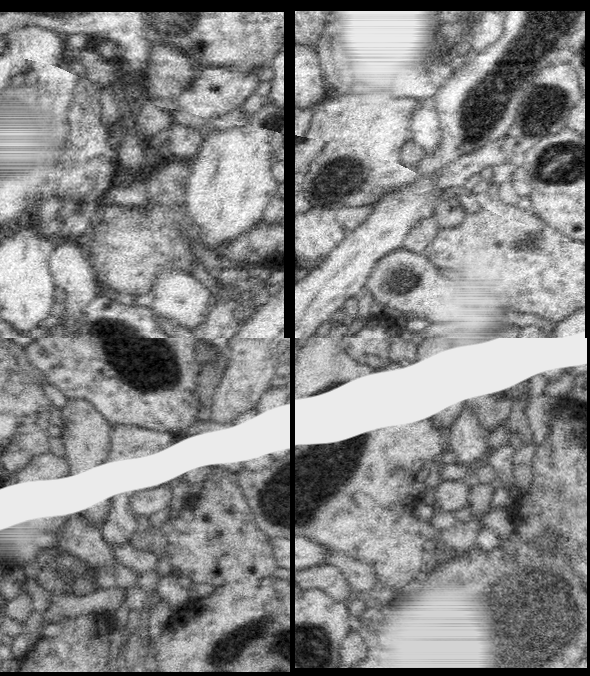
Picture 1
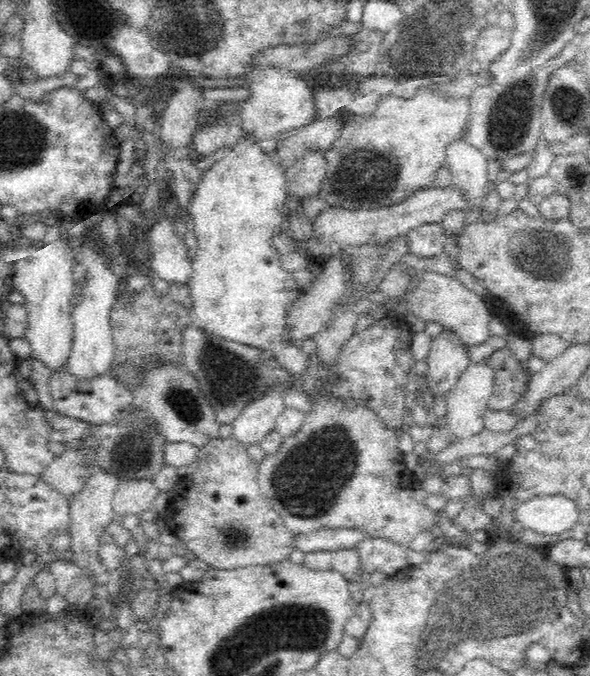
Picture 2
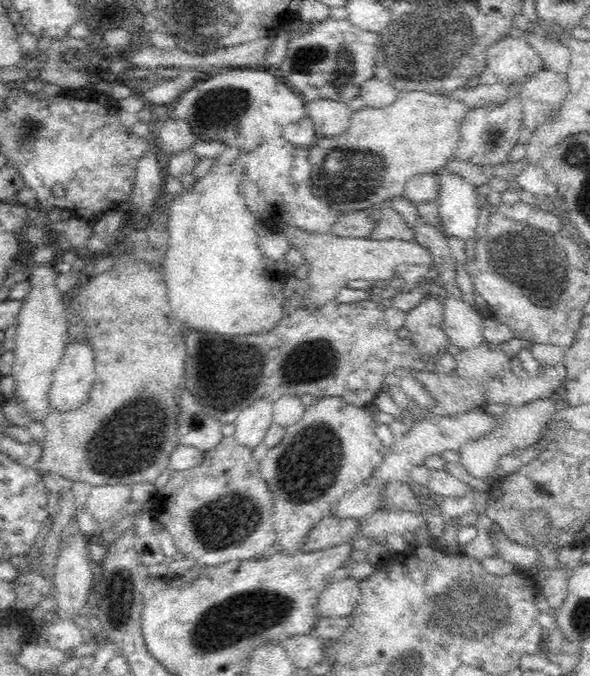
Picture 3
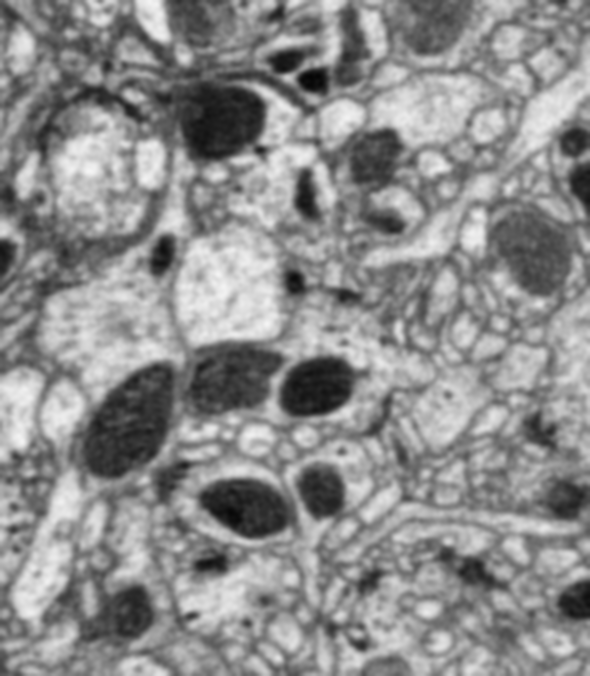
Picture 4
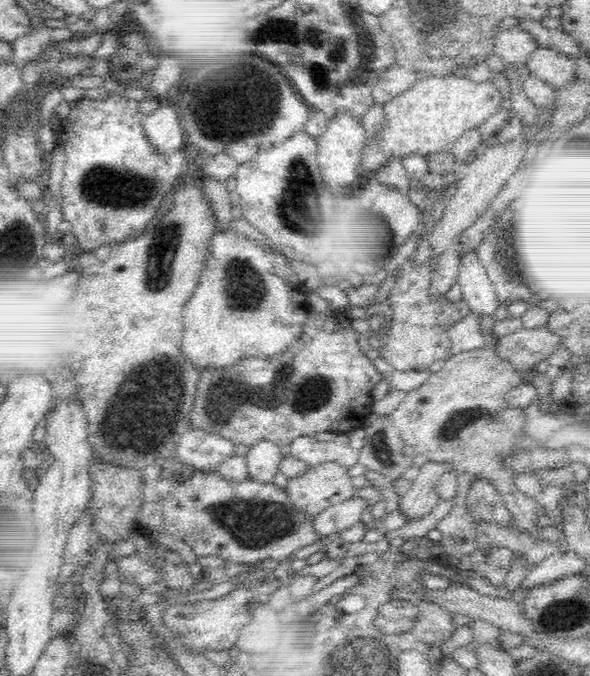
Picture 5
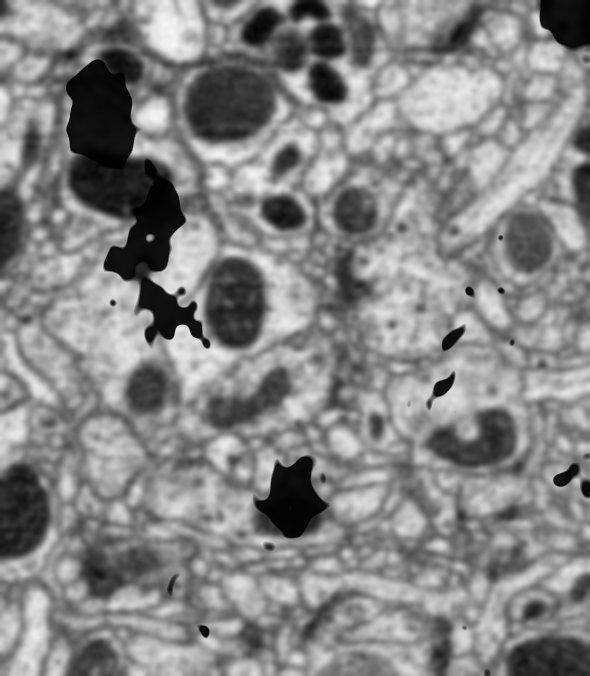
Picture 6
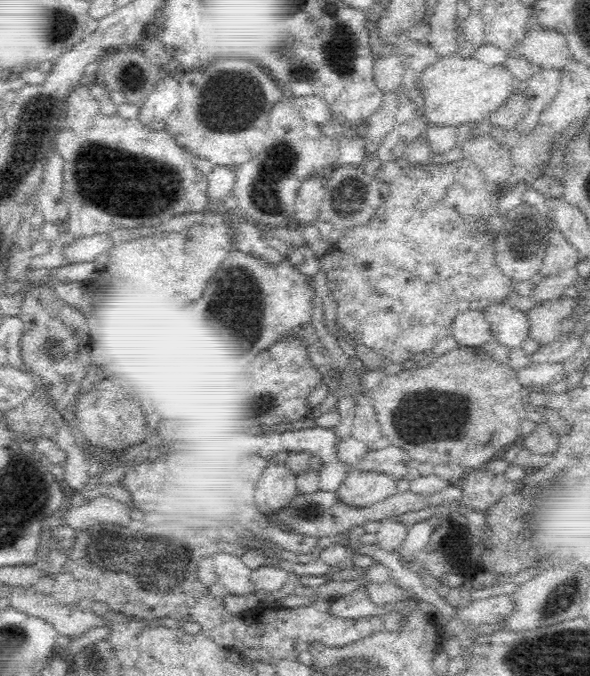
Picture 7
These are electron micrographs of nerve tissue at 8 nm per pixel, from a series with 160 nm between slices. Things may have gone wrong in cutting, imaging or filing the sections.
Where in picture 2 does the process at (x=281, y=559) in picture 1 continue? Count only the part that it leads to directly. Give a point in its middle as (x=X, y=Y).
(x=346, y=538)

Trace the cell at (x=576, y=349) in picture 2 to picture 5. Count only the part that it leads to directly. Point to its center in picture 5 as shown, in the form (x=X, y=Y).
(x=418, y=502)

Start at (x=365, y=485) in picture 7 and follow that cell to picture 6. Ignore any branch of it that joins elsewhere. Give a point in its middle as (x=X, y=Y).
(x=355, y=505)

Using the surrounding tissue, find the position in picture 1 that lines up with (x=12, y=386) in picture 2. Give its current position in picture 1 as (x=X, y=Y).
(x=1, y=373)

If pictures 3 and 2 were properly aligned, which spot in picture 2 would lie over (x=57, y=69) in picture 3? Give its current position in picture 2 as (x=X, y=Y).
(x=49, y=72)

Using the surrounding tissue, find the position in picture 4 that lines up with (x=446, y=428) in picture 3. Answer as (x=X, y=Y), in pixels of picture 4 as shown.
(x=442, y=446)

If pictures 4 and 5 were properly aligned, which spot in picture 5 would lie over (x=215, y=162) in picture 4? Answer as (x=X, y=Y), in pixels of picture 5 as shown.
(x=226, y=147)

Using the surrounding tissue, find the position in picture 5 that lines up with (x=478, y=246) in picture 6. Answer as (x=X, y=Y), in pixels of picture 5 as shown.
(x=473, y=256)

